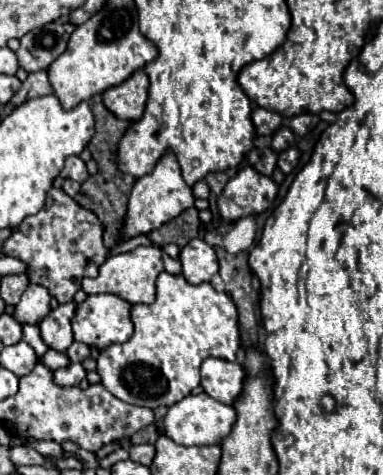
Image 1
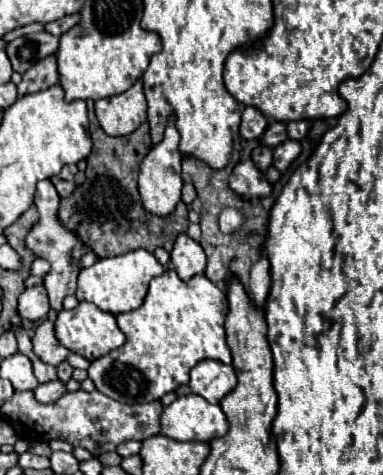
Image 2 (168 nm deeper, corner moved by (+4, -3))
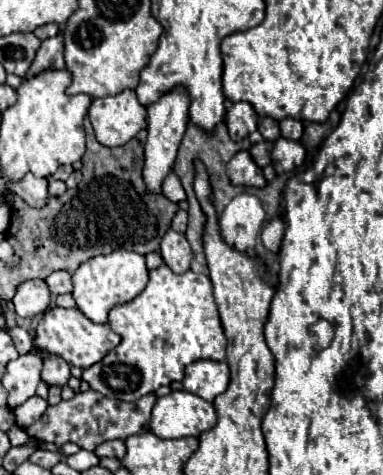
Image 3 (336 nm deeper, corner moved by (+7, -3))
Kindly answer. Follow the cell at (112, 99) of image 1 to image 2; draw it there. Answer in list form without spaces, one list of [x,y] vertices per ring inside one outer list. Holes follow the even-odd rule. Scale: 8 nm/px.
[[[135,82],[127,92],[95,102],[95,114],[105,134],[127,136],[147,120],[143,84]]]

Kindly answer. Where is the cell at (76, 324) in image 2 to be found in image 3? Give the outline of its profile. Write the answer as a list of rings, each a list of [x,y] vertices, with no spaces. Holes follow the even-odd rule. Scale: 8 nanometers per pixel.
[[[50,308],[44,312],[44,316],[38,322],[36,328],[36,340],[34,346],[52,354],[62,356],[70,366],[88,368],[96,362],[100,362],[112,348],[120,344],[120,336],[112,332],[108,324],[96,324],[88,320],[78,308]]]

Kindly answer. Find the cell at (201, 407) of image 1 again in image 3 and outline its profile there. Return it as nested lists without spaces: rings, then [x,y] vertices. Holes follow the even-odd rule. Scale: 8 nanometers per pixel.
[[[176,390],[158,398],[152,410],[150,428],[160,438],[198,438],[216,426],[216,410],[212,402],[202,400],[186,390]]]

